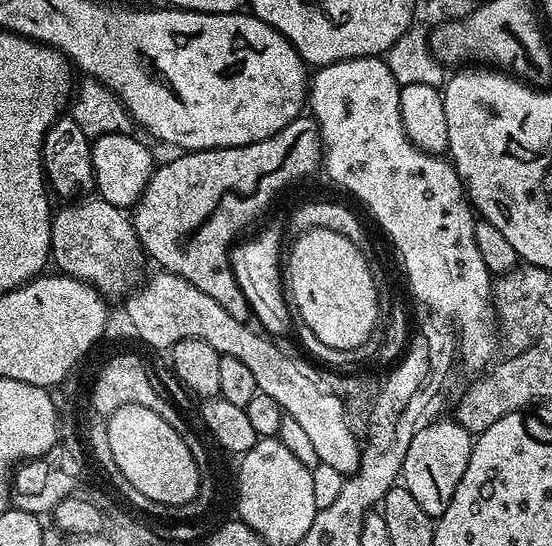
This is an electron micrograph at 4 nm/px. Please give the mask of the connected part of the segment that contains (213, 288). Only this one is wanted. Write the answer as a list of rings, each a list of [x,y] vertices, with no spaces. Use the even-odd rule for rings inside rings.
[[[300,114],[293,122],[289,122],[289,126],[285,126],[285,130],[281,130],[277,134],[273,134],[269,138],[265,138],[261,142],[253,142],[245,146],[237,146],[236,148],[206,148],[203,152],[184,151],[176,160],[171,160],[168,164],[160,163],[155,169],[155,173],[151,175],[151,180],[147,183],[147,188],[143,192],[143,196],[133,209],[133,223],[135,225],[135,233],[139,239],[140,246],[145,249],[146,255],[156,260],[158,267],[164,272],[172,272],[181,278],[185,278],[185,282],[189,282],[193,286],[197,286],[197,290],[201,290],[201,294],[209,294],[209,298],[213,298],[213,302],[217,302],[223,307],[228,314],[233,314],[233,318],[246,321],[249,316],[247,307],[247,299],[245,294],[241,294],[241,286],[237,286],[235,275],[231,269],[231,250],[233,245],[248,231],[247,227],[270,206],[275,200],[275,195],[282,188],[290,186],[294,180],[299,180],[302,176],[311,176],[315,171],[320,171],[321,165],[325,160],[323,151],[323,140],[319,137],[319,123],[310,115]]]

